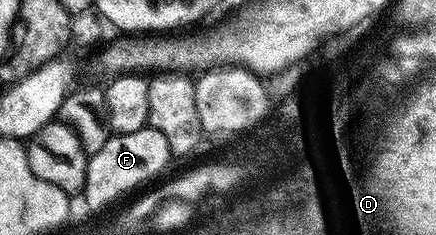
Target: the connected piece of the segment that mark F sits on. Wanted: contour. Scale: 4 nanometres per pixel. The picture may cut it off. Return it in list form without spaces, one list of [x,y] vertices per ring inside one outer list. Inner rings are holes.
[[[144,128],[128,134],[112,134],[101,152],[88,157],[87,179],[83,184],[81,198],[87,201],[89,209],[99,210],[146,182],[154,183],[154,178],[166,168],[167,161],[172,161],[172,158],[169,144],[165,136],[161,136],[161,132]]]

